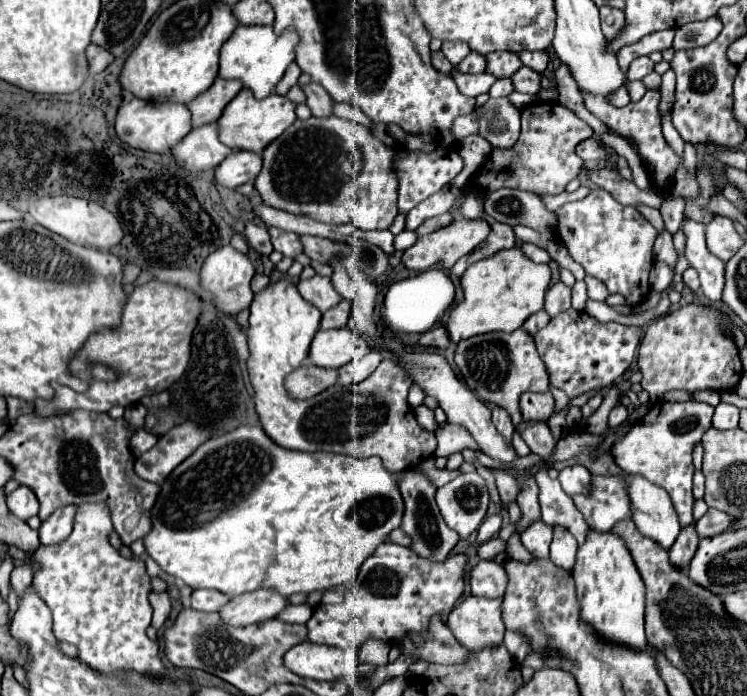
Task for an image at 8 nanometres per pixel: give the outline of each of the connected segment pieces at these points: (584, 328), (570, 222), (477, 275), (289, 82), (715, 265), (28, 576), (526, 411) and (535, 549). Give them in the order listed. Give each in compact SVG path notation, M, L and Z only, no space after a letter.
M568 309L552 317L550 323L534 335L534 341L540 359L548 367L550 383L566 391L568 397L578 397L588 391L612 387L634 361L642 335L642 327L626 327L614 321L600 323L584 311Z
M592 189L582 201L568 203L558 209L560 227L556 229L562 243L568 247L574 261L578 261L588 275L596 277L608 287L608 293L626 297L626 305L640 305L650 293L650 269L654 263L652 243L656 229L632 205L620 205L608 191Z
M518 247L498 251L480 263L468 267L460 283L464 289L464 301L450 311L446 329L454 343L480 333L490 331L516 331L522 323L544 307L544 297L550 287L552 271L544 263L534 263Z
M292 63L292 67L288 67L284 73L284 79L280 79L280 83L276 85L276 91L278 91L280 95L286 95L286 93L288 93L288 89L290 89L290 87L294 87L294 85L298 83L300 73L302 73L302 71L300 71L300 67L298 67L296 63Z
M682 221L682 227L686 233L686 255L690 265L700 273L702 293L710 301L720 301L724 291L724 281L726 281L724 277L726 267L724 261L716 259L716 255L712 255L706 247L706 239L704 239L706 225Z
M26 553L24 565L16 567L16 569L12 571L12 575L10 575L10 585L12 585L12 589L16 591L18 601L20 601L20 595L22 595L22 593L30 587L30 583L32 583L32 567L30 567L30 559L32 559L32 555Z
M550 391L546 393L524 393L520 397L520 413L524 421L548 421L554 413L554 397Z
M542 521L532 523L524 533L522 533L522 543L524 547L536 557L536 559L548 559L548 547L552 543L552 527L548 527Z

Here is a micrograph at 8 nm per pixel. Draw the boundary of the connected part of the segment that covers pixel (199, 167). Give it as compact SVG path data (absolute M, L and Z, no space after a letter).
M208 123L204 127L194 127L174 149L172 155L174 159L186 167L188 171L206 171L206 169L214 169L218 167L218 163L222 163L228 155L230 155L230 147L226 147L220 137L218 137L218 123Z

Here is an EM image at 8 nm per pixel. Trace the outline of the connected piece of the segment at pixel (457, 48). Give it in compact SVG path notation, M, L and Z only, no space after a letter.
M450 41L450 43L442 43L442 53L444 53L444 57L448 57L448 61L452 65L458 65L470 53L470 47L466 43Z

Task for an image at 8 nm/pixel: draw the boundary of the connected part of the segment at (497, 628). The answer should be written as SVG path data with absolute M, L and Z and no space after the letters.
M470 595L450 611L446 625L460 645L470 651L478 651L486 645L498 645L506 631L502 621L502 597L482 599Z

